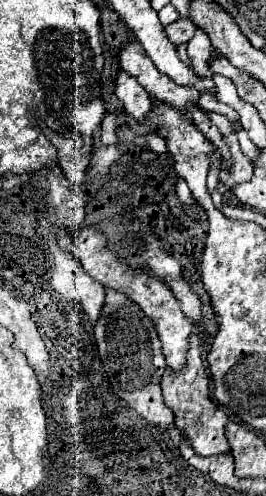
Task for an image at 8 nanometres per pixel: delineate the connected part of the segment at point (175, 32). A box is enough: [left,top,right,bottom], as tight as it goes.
[167,19,197,43]

